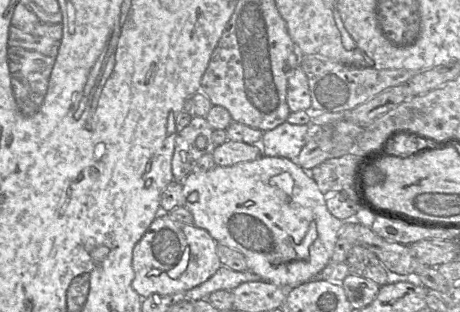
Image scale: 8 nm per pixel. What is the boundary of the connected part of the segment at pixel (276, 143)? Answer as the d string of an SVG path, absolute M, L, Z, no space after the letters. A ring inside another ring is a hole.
M285 121L276 128L263 133L260 142L263 155L283 157L296 163L303 146L312 132L309 124L294 125Z

